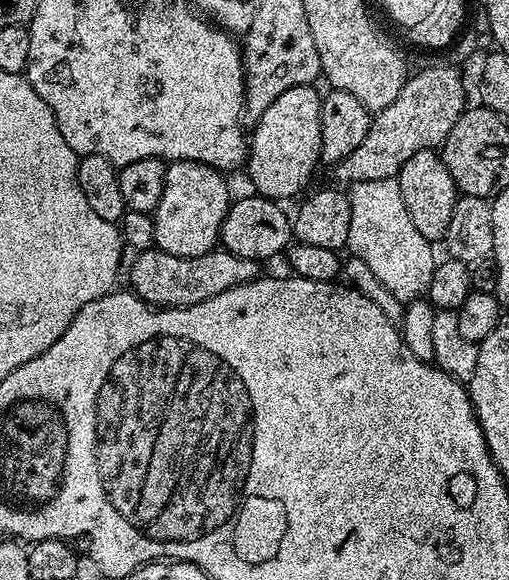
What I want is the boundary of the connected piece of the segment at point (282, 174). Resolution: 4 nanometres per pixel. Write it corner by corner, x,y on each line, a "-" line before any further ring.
301,85
284,91
260,119
253,122
252,132
248,137
248,166
250,165
250,181
255,185
257,192
263,197
283,199
294,197
310,181
314,168
320,165
322,152
320,151
320,107
323,94
317,93
314,85

